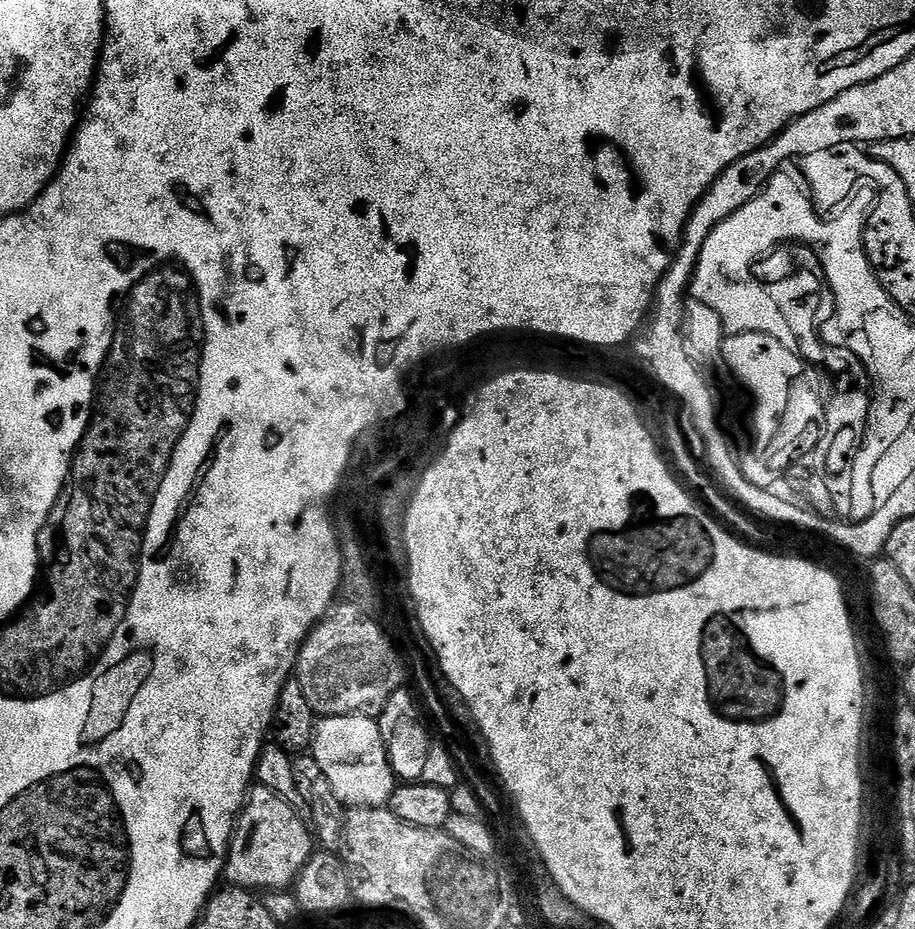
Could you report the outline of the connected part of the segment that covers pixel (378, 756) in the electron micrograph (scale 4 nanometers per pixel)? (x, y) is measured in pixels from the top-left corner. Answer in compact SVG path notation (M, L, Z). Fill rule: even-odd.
M325 716L317 719L310 755L318 762L318 766L322 766L322 774L326 774L330 782L330 790L334 790L334 794L338 794L340 801L349 809L383 808L392 797L392 791L398 787L398 777L392 773L379 723L373 717Z

